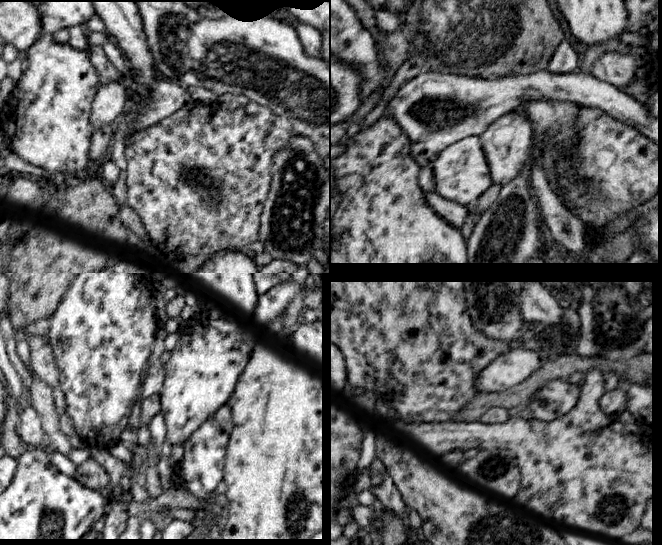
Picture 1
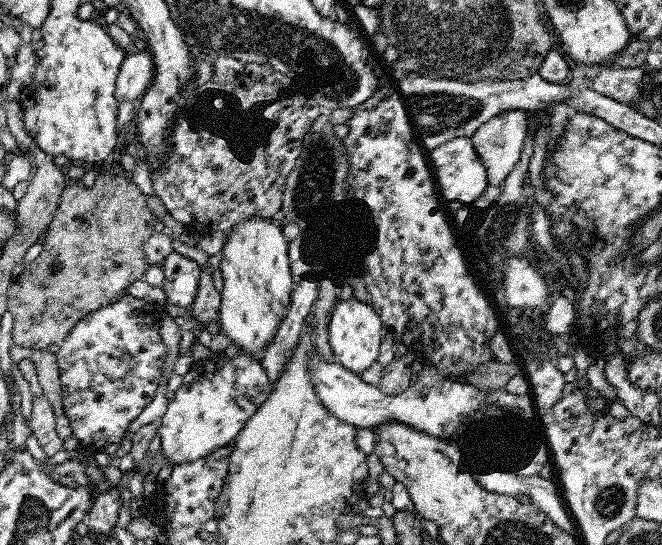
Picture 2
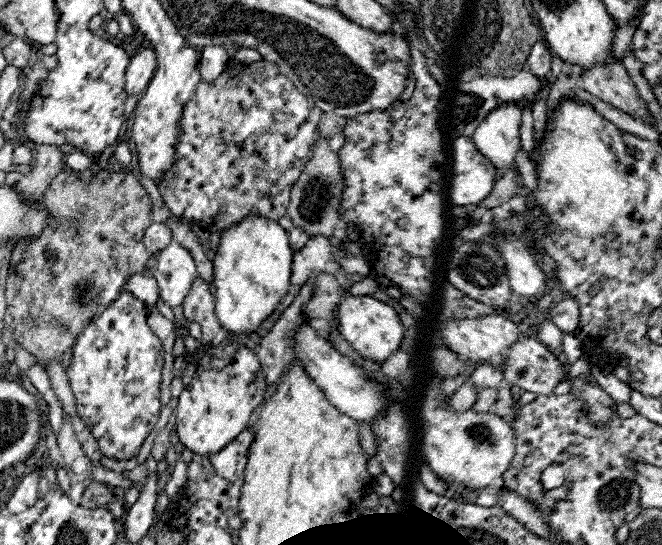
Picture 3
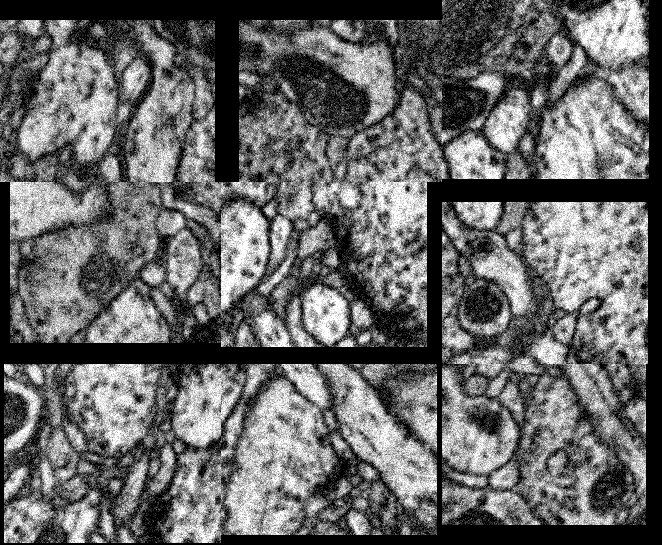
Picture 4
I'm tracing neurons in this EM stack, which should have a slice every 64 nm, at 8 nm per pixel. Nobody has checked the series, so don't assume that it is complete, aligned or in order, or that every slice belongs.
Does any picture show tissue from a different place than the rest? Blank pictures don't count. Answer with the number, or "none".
none

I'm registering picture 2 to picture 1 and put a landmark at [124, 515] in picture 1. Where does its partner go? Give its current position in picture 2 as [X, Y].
[107, 520]

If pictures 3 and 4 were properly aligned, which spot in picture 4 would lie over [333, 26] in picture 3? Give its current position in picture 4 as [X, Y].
[329, 49]

